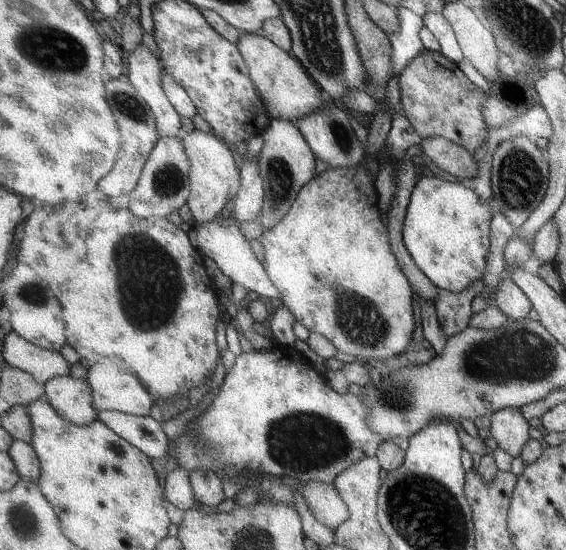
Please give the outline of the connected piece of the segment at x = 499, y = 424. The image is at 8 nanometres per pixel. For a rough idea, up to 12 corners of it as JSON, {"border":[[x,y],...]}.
{"border":[[520,408],[494,413],[498,447],[521,457],[531,425]]}

